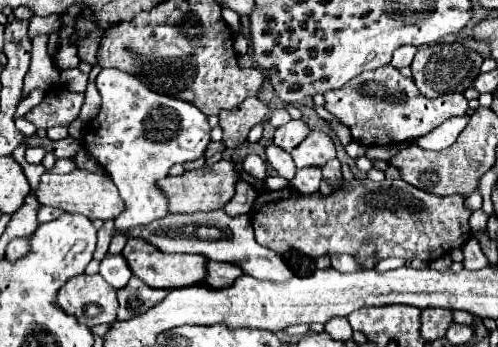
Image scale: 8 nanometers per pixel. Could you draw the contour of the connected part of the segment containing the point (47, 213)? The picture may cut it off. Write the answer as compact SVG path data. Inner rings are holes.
M40 207L38 211L38 223L48 223L48 221L54 221L62 215L60 209L54 209L54 207Z

